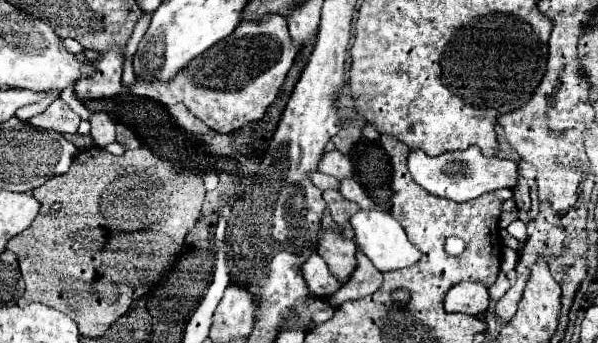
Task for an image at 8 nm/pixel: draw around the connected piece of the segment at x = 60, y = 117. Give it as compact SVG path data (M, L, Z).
M57 98L45 112L29 118L29 122L37 128L55 130L55 132L61 132L61 134L75 134L81 118L63 100Z

